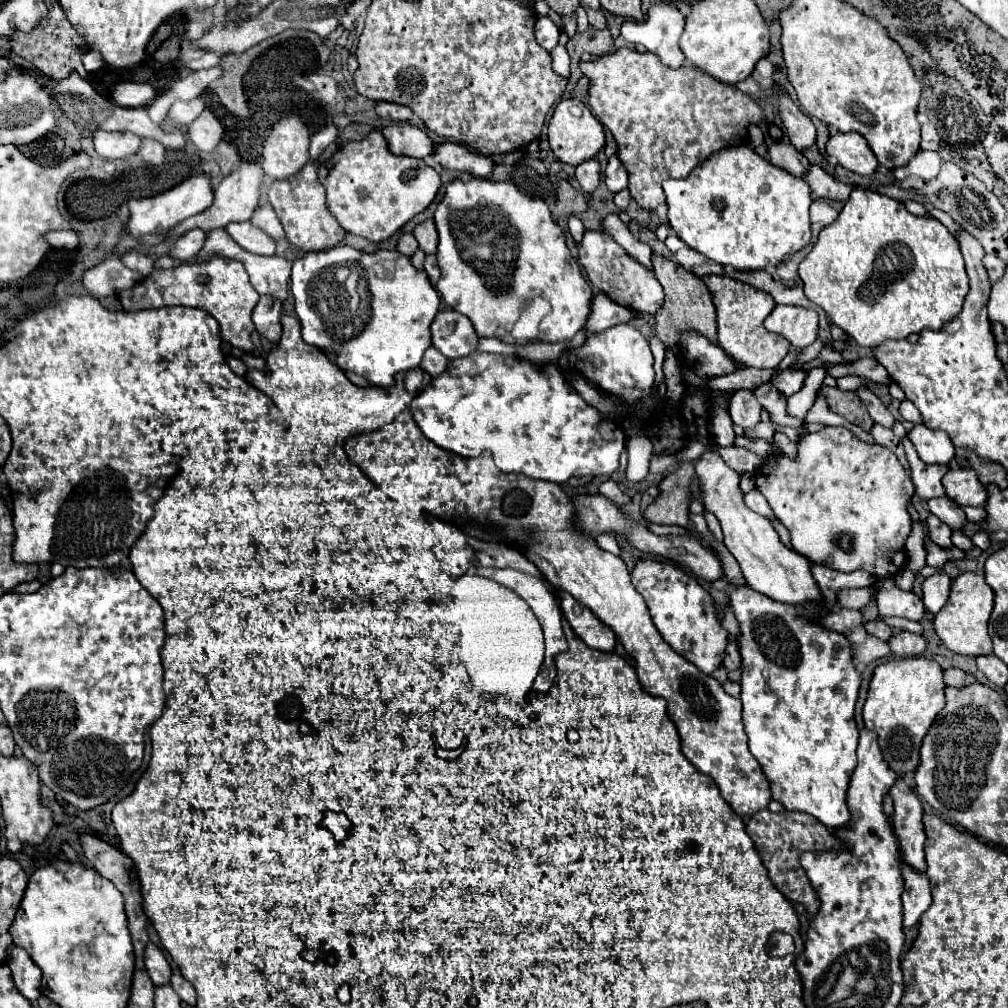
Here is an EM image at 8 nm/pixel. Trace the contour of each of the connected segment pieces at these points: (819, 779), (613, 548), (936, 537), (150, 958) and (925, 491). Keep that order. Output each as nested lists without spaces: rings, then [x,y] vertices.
[[[812,564],[812,576],[822,592],[820,602],[804,602],[798,606],[788,606],[774,602],[772,598],[758,594],[748,584],[734,586],[730,584],[728,600],[730,608],[738,620],[740,636],[738,648],[742,654],[742,704],[744,704],[744,728],[750,740],[750,752],[762,764],[764,774],[768,776],[772,798],[784,804],[786,810],[808,812],[818,818],[826,828],[842,828],[848,824],[850,814],[846,808],[846,790],[850,776],[856,768],[856,744],[858,730],[854,722],[854,704],[858,698],[858,688],[862,676],[854,666],[854,650],[846,634],[820,626],[820,618],[830,614],[838,600],[838,592],[844,588],[864,588],[874,584],[874,576],[858,572],[838,572],[828,566]]]
[[[600,534],[600,536],[596,538],[596,542],[598,542],[598,546],[600,546],[602,550],[612,552],[612,554],[616,554],[616,556],[620,556],[620,552],[622,552],[616,536],[612,536],[612,534]]]
[[[932,514],[928,516],[928,528],[930,528],[930,538],[934,544],[938,544],[940,548],[950,548],[952,546],[952,528],[948,528],[944,522],[940,522],[938,518],[934,518]]]
[[[148,942],[148,946],[146,946],[144,964],[146,964],[146,970],[148,970],[154,984],[168,984],[170,982],[170,974],[172,974],[170,966],[168,966],[162,950],[152,942]]]
[[[904,436],[901,440],[906,448],[906,456],[908,456],[908,462],[910,462],[910,472],[912,472],[912,480],[916,484],[916,494],[922,498],[922,500],[930,500],[930,498],[936,498],[936,496],[944,496],[944,486],[942,486],[942,476],[946,474],[948,466],[944,464],[926,464],[920,460],[914,444],[908,440],[907,436]]]

